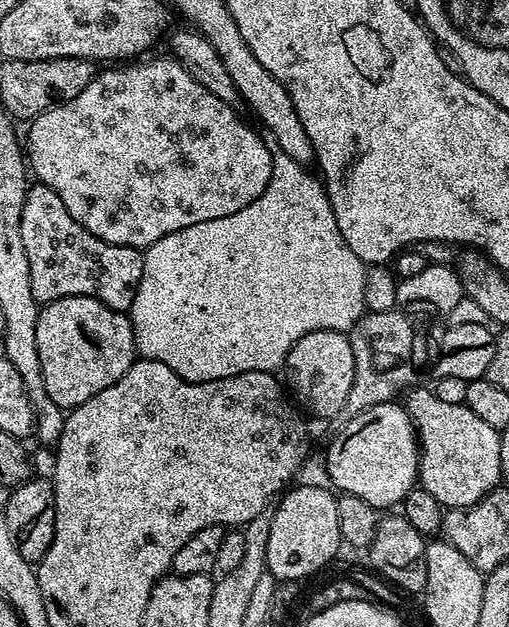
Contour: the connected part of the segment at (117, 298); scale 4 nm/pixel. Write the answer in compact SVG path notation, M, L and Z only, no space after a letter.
M35 182L28 187L25 206L21 210L21 239L25 241L25 254L29 257L29 282L33 286L33 298L40 306L47 304L50 300L60 300L61 298L69 298L70 296L97 298L102 304L118 312L127 312L133 306L133 298L137 294L137 286L141 286L143 252L140 249L130 248L129 246L110 244L93 234L89 234L89 230L85 230L85 226L81 226L81 222L77 222L73 218L73 214L69 214L69 210L65 210L65 202L61 202L61 198L57 198L57 194L53 194L53 190L49 190L49 186Z

